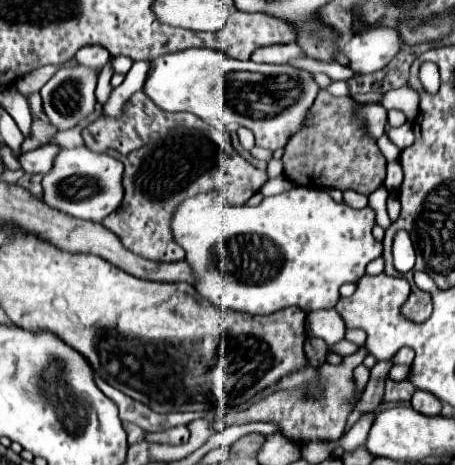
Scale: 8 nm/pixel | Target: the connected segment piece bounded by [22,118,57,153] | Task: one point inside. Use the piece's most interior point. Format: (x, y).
(42, 131)

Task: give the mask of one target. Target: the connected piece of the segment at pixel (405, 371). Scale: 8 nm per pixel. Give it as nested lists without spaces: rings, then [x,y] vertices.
[[[393,364],[389,371],[388,378],[394,379],[394,381],[406,381],[408,375],[410,375],[409,366]]]

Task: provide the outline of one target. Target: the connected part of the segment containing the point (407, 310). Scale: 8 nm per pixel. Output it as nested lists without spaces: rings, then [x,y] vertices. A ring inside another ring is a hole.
[[[414,271],[404,273],[404,277],[406,277],[406,279],[410,281],[410,285],[412,285],[412,293],[410,293],[408,301],[402,305],[400,311],[401,314],[406,317],[406,319],[410,319],[412,323],[424,323],[424,321],[432,315],[432,297],[430,297],[430,293],[420,291],[420,289],[416,287],[416,283],[412,281],[412,273],[414,273]]]

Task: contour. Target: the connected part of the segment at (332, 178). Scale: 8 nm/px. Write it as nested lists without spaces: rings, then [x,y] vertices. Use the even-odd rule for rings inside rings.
[[[324,89],[318,93],[308,115],[308,127],[298,131],[284,147],[284,173],[290,181],[314,189],[354,189],[364,195],[384,183],[386,159],[376,139],[366,133],[366,125],[356,117],[356,109],[358,103],[352,97],[334,97]]]

